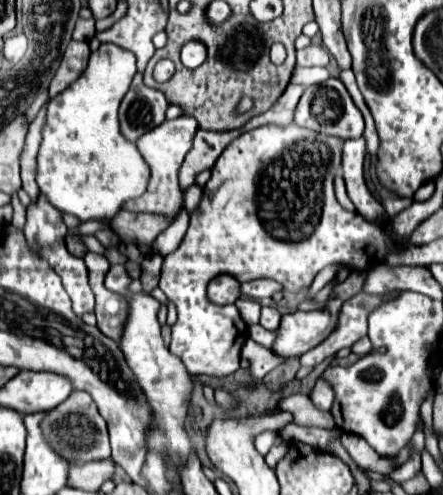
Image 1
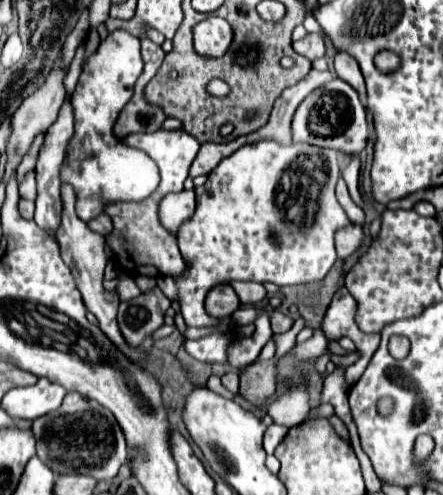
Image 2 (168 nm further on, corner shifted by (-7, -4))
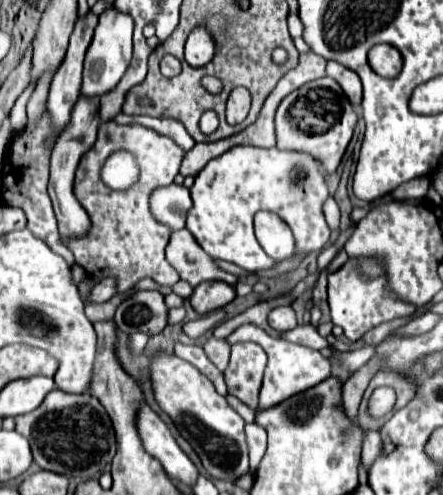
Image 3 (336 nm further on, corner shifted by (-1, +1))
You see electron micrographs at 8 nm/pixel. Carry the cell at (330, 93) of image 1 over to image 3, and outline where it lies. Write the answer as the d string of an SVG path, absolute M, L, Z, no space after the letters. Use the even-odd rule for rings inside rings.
M330 76L312 80L288 94L276 112L276 138L280 150L304 150L320 160L324 172L334 172L352 140L356 112L344 90Z

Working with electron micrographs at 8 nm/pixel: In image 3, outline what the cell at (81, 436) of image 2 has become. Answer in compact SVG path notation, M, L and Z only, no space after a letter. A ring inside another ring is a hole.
M54 388L38 410L16 418L16 432L28 438L34 462L42 470L58 472L68 478L92 478L102 474L116 454L112 422L104 406L92 394L70 394Z

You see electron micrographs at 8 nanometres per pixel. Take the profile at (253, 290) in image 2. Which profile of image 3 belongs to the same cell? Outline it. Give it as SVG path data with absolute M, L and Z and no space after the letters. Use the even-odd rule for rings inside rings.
M184 228L178 232L172 232L170 242L166 246L166 258L168 262L178 270L180 278L186 280L190 286L198 286L206 280L222 280L236 288L238 296L248 296L252 292L252 286L242 282L238 276L224 272L214 258L210 258L194 240L194 236Z

